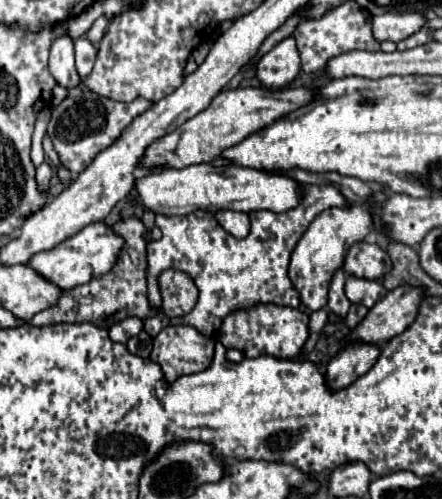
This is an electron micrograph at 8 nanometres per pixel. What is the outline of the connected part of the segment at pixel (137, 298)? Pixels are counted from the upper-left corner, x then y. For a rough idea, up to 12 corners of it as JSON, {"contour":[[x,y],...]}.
{"contour":[[120,220],[116,266],[66,290],[32,326],[110,328],[156,314],[146,296],[144,224]]}

